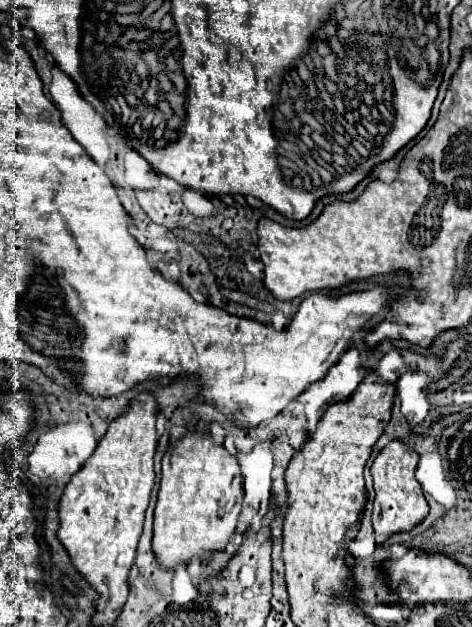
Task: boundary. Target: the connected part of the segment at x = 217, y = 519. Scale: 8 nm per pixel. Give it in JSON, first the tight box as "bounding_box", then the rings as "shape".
{"bounding_box":[152,431,244,569],"shape":[[[188,431],[182,441],[168,447],[162,459],[162,479],[154,509],[152,551],[162,569],[176,569],[192,559],[210,561],[212,553],[224,551],[234,533],[242,509],[244,489],[238,459],[226,447],[214,445],[210,435]]]}

